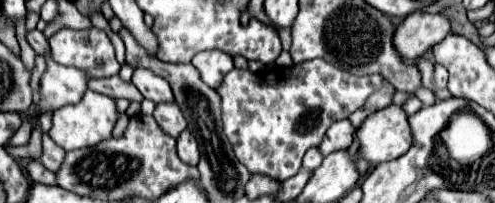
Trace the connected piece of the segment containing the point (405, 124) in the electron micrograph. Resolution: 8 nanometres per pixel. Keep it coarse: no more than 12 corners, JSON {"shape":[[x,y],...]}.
{"shape":[[403,107],[373,113],[359,127],[361,159],[383,163],[413,143]]}

